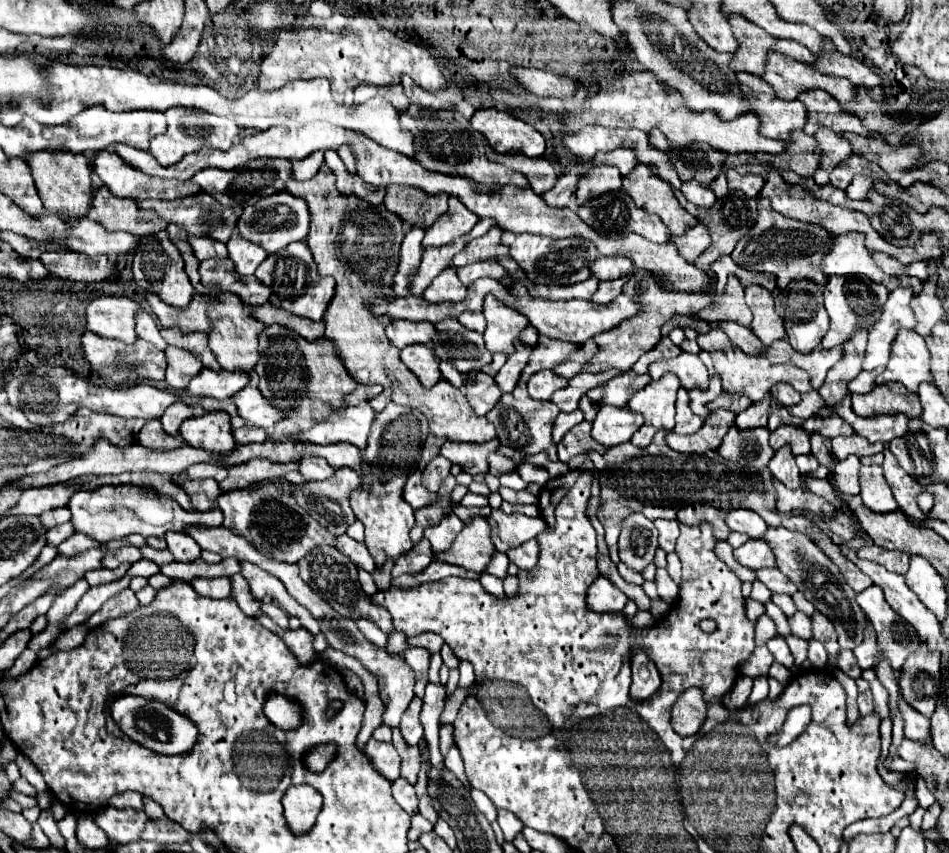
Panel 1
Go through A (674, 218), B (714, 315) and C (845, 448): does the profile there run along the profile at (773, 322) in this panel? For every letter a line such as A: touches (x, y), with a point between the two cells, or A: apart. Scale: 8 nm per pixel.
A: apart
B: touches (748, 306)
C: apart

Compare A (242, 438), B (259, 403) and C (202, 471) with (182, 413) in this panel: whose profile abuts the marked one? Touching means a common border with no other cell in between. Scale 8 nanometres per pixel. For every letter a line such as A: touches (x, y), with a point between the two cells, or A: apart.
A: apart
B: apart
C: apart

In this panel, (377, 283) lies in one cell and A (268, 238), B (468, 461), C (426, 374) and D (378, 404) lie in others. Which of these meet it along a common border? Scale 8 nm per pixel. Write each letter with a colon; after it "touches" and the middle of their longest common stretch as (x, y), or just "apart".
A: touches (306, 206)
B: touches (470, 442)
C: touches (414, 373)
D: touches (391, 390)

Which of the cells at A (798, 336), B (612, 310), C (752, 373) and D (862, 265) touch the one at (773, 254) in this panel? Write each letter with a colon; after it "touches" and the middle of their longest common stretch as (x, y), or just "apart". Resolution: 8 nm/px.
A: touches (802, 279)
B: apart
C: apart
D: touches (822, 263)

